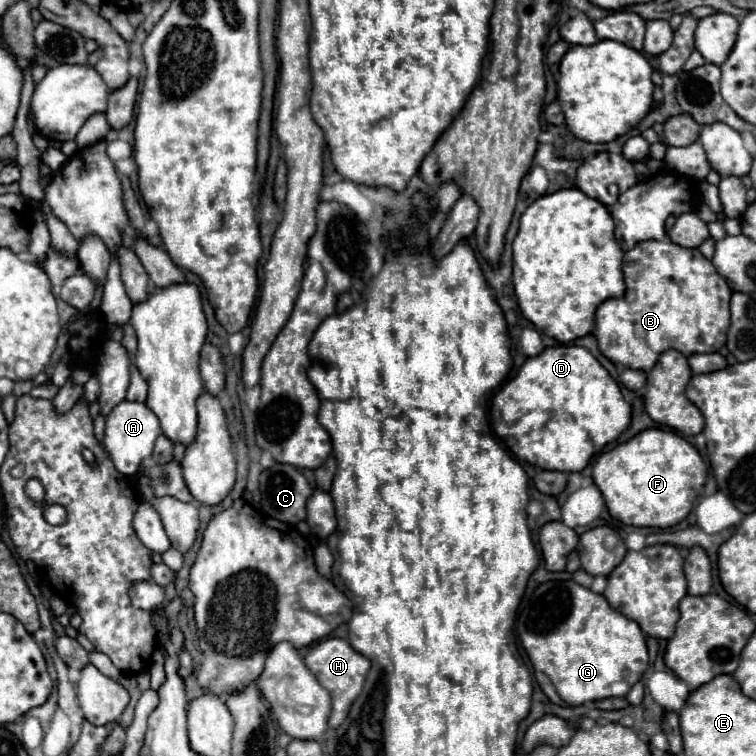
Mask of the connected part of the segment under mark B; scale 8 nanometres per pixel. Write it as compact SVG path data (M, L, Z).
M642 241L624 253L624 279L626 293L618 299L606 299L596 309L594 337L604 357L612 363L620 363L630 369L648 373L660 353L676 349L684 355L720 351L726 343L726 331L730 327L730 287L724 277L718 275L714 265L698 251L686 249L672 241Z

